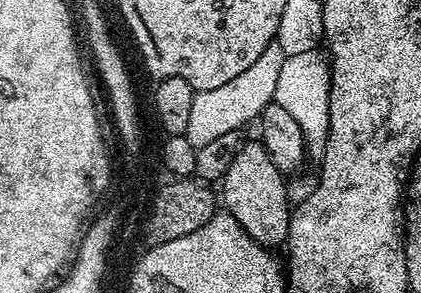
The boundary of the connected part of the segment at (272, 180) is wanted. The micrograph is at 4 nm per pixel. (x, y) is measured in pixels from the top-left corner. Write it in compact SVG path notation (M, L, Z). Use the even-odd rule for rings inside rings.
M259 141L242 142L231 165L227 165L225 176L219 181L219 199L225 202L224 210L235 217L238 225L256 243L266 249L274 249L289 238L289 216L291 200L287 190L286 176L271 161L267 149Z

